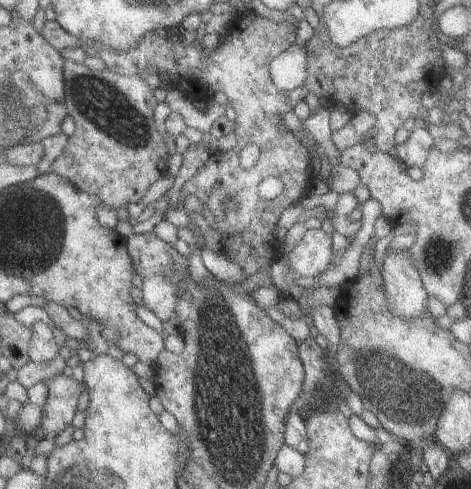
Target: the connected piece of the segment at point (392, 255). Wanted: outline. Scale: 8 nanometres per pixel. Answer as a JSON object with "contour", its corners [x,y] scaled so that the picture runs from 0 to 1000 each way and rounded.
{"contour":[[[866,513],[826,515],[811,548],[824,634],[854,654],[875,654],[909,638],[904,593]]]}

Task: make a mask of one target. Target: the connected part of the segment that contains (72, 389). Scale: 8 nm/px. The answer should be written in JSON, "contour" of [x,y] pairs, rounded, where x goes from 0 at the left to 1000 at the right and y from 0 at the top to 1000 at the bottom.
{"contour":[[[138,765],[117,767],[100,783],[102,814],[87,832],[93,843],[79,871],[89,881],[79,888],[64,885],[81,906],[89,898],[117,898],[151,867],[170,808],[180,798],[176,781],[140,771]]]}

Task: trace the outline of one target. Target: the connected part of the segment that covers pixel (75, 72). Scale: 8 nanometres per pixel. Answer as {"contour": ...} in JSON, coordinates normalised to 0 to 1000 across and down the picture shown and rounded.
{"contour":[[[142,119],[134,143],[140,219],[146,237],[157,243],[161,266],[144,282],[136,311],[110,331],[104,352],[142,366],[170,391],[208,401],[217,421],[246,429],[255,454],[272,452],[276,442],[270,421],[297,415],[323,376],[344,366],[344,354],[355,348],[357,303],[325,245],[327,225],[342,196],[293,151],[255,153],[227,141],[191,143]]]}

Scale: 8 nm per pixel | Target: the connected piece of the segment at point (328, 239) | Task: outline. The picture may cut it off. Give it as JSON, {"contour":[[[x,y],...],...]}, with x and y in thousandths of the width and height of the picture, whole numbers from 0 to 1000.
{"contour":[[[684,468],[652,470],[609,521],[624,560],[637,569],[662,569],[690,556],[707,528],[705,499],[705,479]]]}

